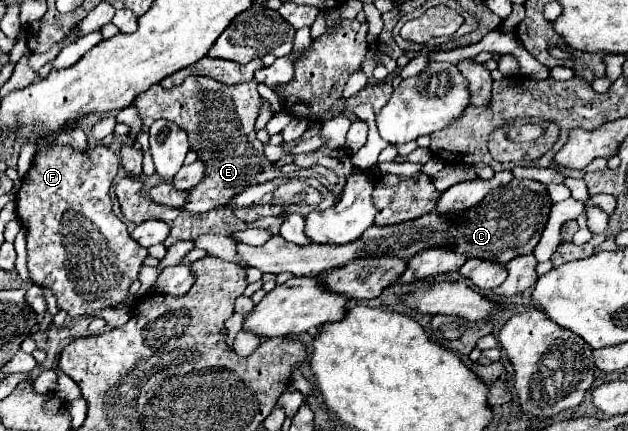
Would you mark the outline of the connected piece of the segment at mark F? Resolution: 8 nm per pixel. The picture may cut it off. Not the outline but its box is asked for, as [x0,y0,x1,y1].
[16,141,148,317]

